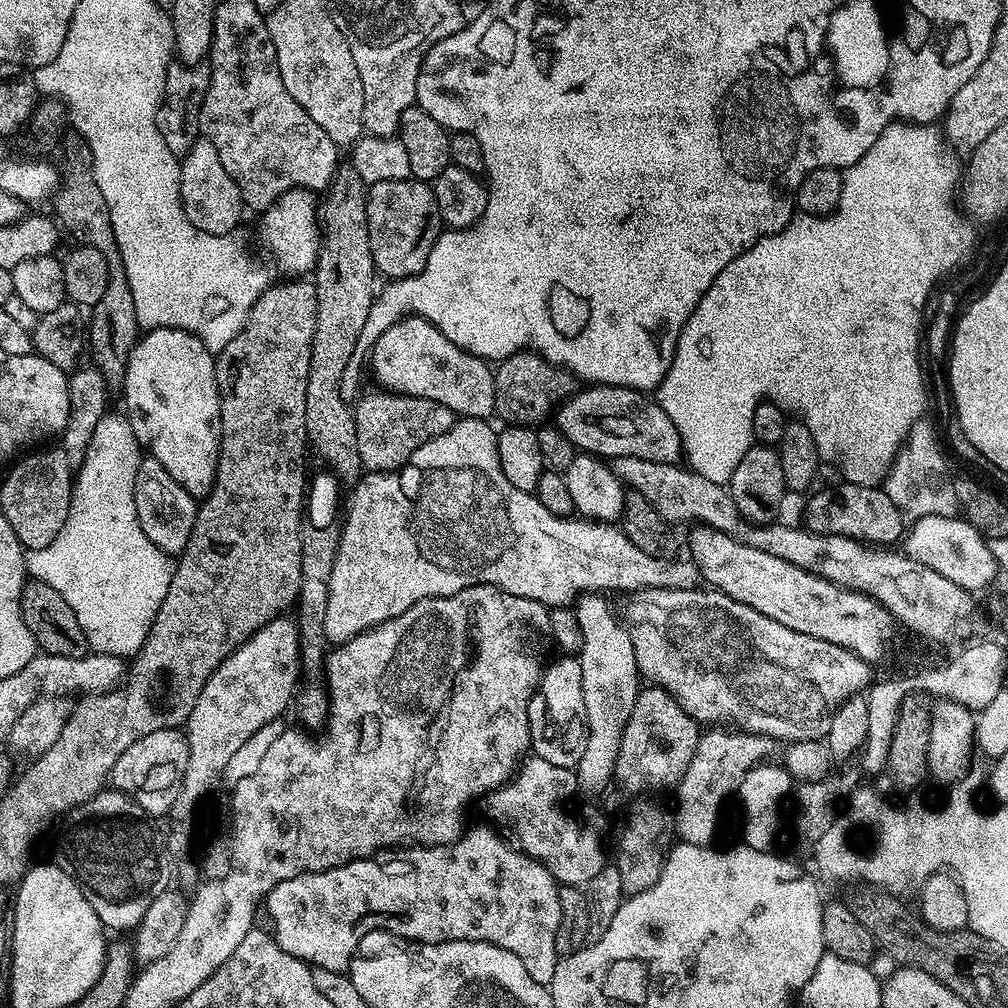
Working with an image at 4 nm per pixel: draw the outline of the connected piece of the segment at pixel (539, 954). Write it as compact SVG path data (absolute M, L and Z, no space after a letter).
M469 827L464 835L452 844L434 844L417 847L413 851L416 853L409 860L403 860L400 856L394 857L393 860L380 860L381 858L352 860L349 864L343 864L325 872L304 872L301 876L280 882L280 884L270 890L266 897L268 916L272 919L270 931L275 936L278 946L282 946L282 950L286 950L286 954L294 954L309 966L316 965L326 970L343 973L349 971L350 965L358 952L358 949L356 949L356 928L361 928L364 932L372 932L375 928L385 928L386 931L393 932L394 935L401 936L404 940L412 940L404 942L419 942L420 944L445 944L451 940L477 940L480 943L493 944L502 950L508 950L510 954L518 957L522 962L522 966L526 966L526 970L530 974L530 978L534 978L534 982L545 986L551 985L554 978L554 970L558 963L555 942L559 926L562 923L562 917L560 917L561 889L558 887L555 878L541 864L528 859L523 852L513 847L495 827L487 827Z

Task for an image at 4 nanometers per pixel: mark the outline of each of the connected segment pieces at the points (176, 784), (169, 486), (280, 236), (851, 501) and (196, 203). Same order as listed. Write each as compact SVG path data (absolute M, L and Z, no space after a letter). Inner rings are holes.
M163 728L146 734L146 738L138 738L138 742L134 742L134 746L118 758L110 780L119 791L128 793L135 800L141 813L157 818L175 809L187 765L188 741L185 733L175 728Z
M151 458L141 459L138 474L134 474L134 506L142 530L146 538L154 542L154 546L169 554L183 553L194 530L198 500L182 485L174 482L174 478L170 478L170 470L166 470L162 462Z
M292 188L282 194L269 208L263 209L260 220L260 240L272 260L288 274L308 274L315 269L320 253L320 221L318 200L309 189Z
M840 482L837 488L815 492L807 497L808 509L804 512L803 522L812 533L852 537L872 546L892 546L905 535L906 517L898 506L894 506L894 502L890 502L883 487Z
M196 139L192 149L180 160L180 201L186 218L190 218L198 230L215 236L226 236L237 231L236 223L246 212L244 196L234 178L230 178L226 166L222 166L222 158L218 158L214 142Z

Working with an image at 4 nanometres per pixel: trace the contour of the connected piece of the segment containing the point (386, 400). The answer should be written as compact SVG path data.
M391 390L368 392L354 404L357 424L357 450L363 467L369 472L395 473L420 447L431 440L445 436L456 425L456 413L430 398L403 396Z

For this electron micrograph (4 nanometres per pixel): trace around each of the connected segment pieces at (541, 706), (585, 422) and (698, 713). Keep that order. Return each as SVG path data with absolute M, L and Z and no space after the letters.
M560 658L557 664L543 669L540 687L532 695L532 707L528 709L528 725L532 742L531 751L554 766L575 769L586 754L588 719L582 690L580 662L576 658Z
M598 384L584 386L584 389L576 390L559 405L554 416L555 427L559 428L566 438L581 453L595 454L601 458L613 458L615 456L632 455L634 458L650 459L658 463L675 464L681 459L682 445L680 432L670 422L670 418L659 406L659 403L647 400L643 391L635 388L619 388L616 384Z
M679 586L641 588L627 597L628 605L624 608L625 617L623 616L623 619L627 621L626 627L632 639L634 654L639 661L641 677L657 688L665 688L684 707L686 714L690 714L701 725L720 726L725 723L723 720L733 720L737 724L733 724L737 729L752 732L754 735L769 736L776 742L781 742L781 740L786 740L785 742L823 741L830 730L832 713L844 701L849 700L851 696L863 693L873 683L873 665L869 661L863 660L861 656L857 656L856 653L837 644L826 642L822 638L810 638L810 634L798 634L794 630L790 630L790 626L782 626L782 622L774 622L774 618L766 618L766 614L758 614L758 610L754 610L737 600L732 600L722 592L707 591L699 592L696 588L679 588Z

